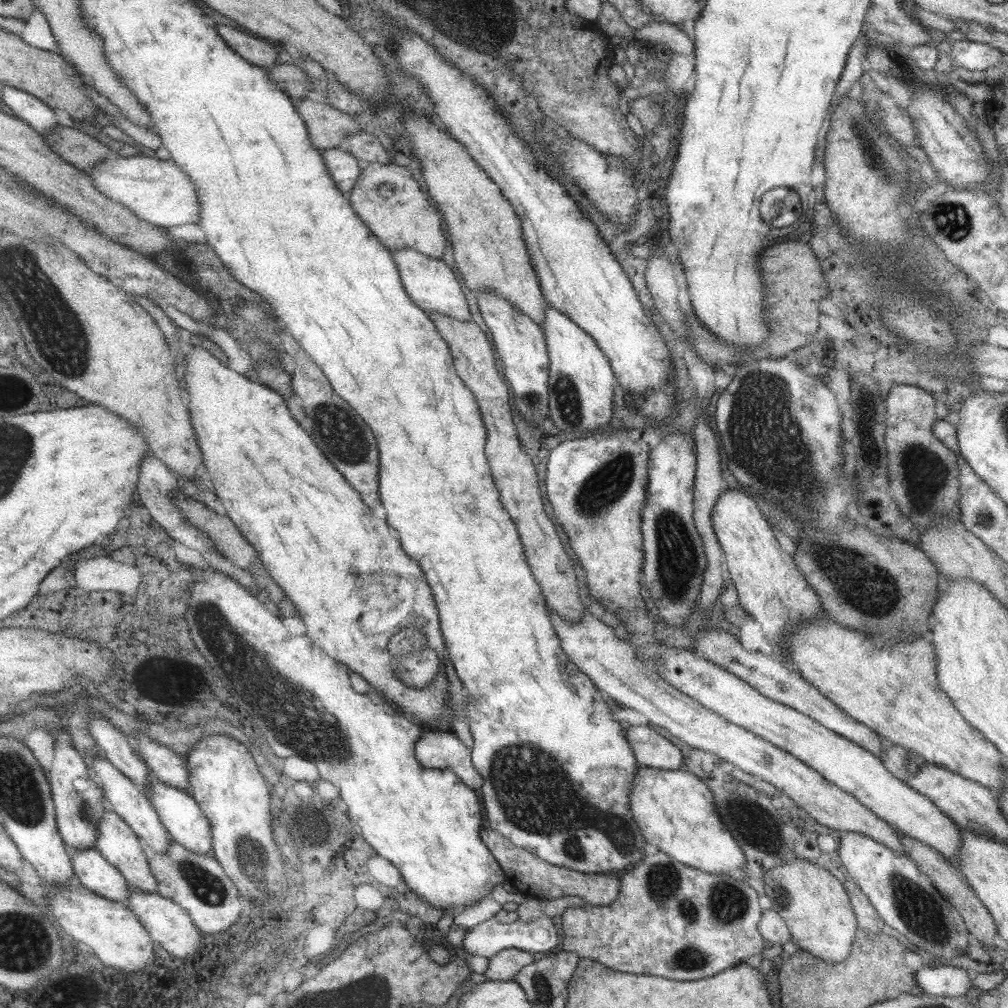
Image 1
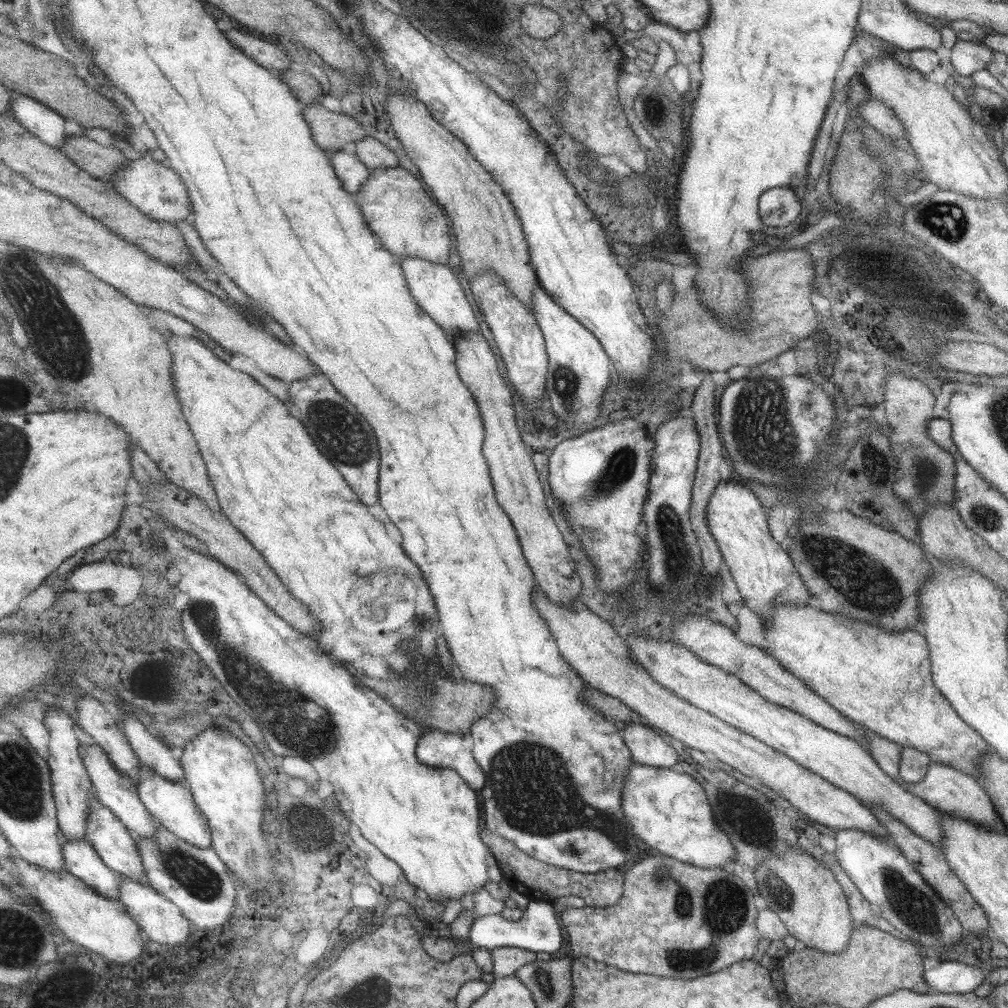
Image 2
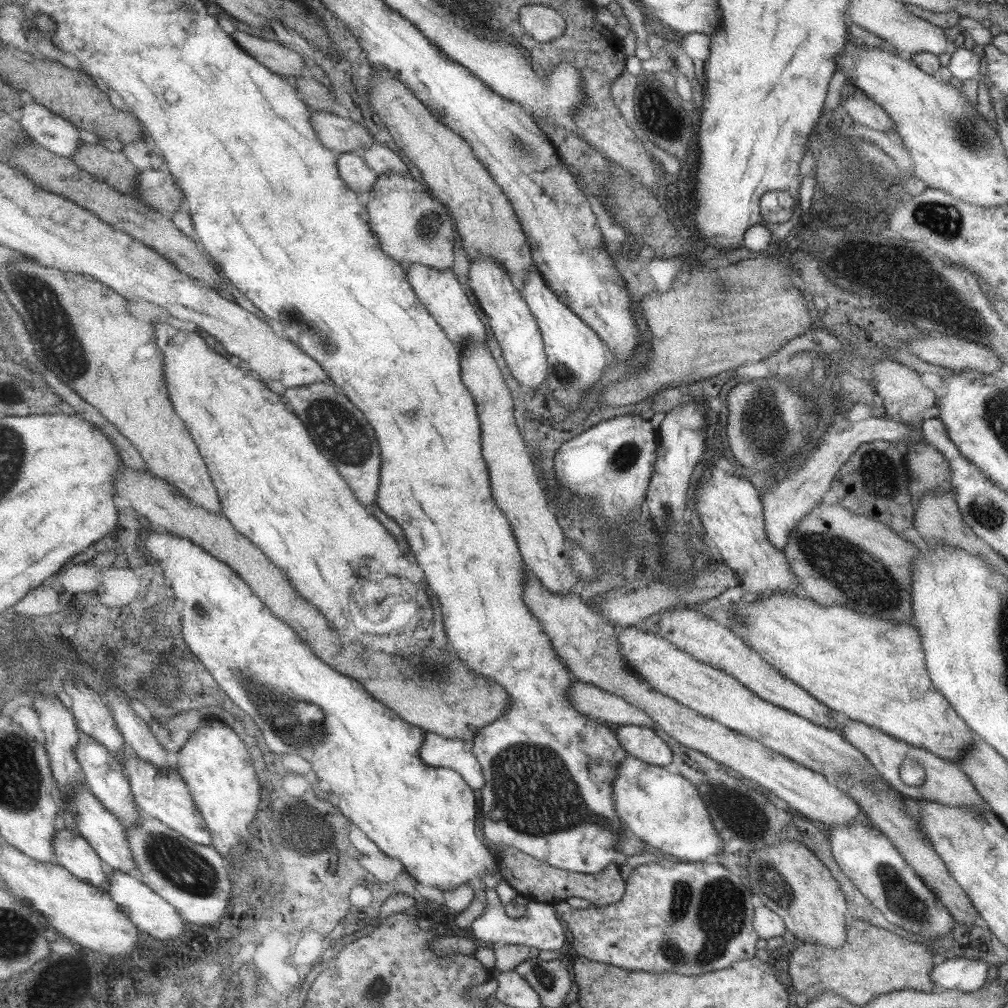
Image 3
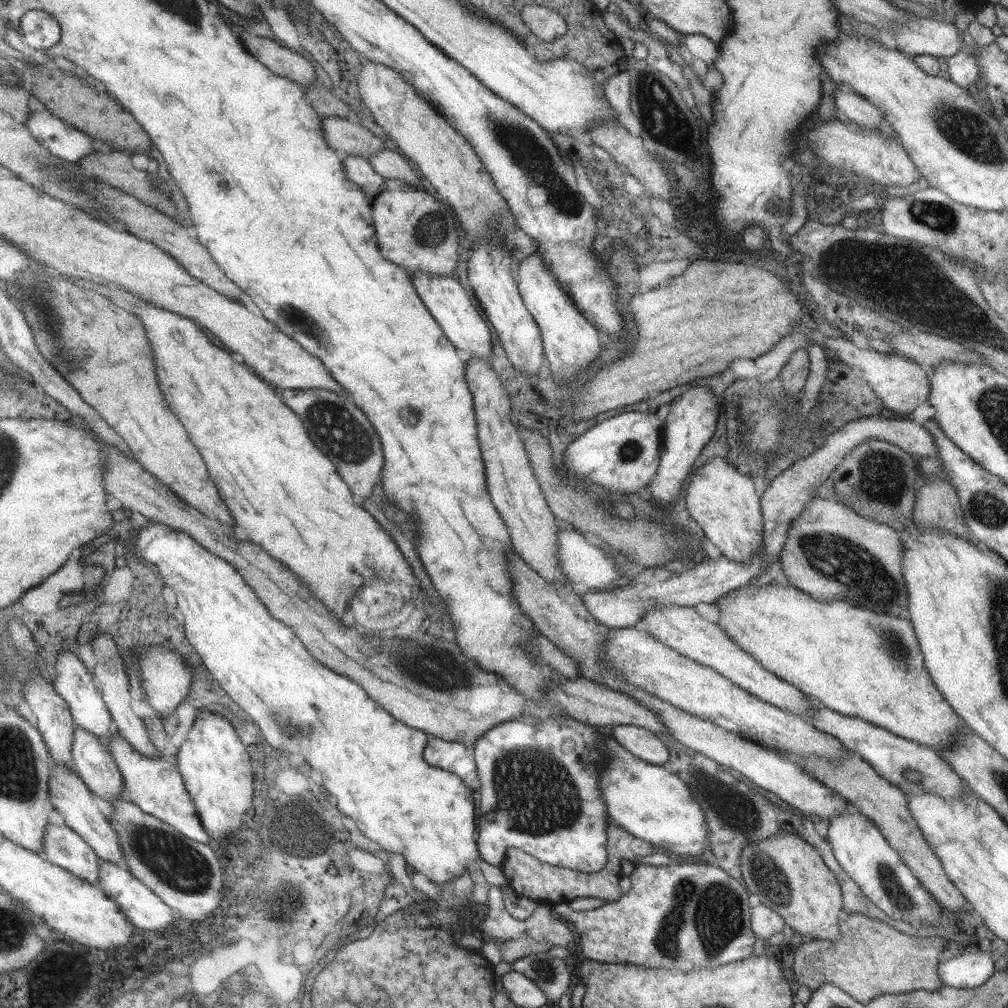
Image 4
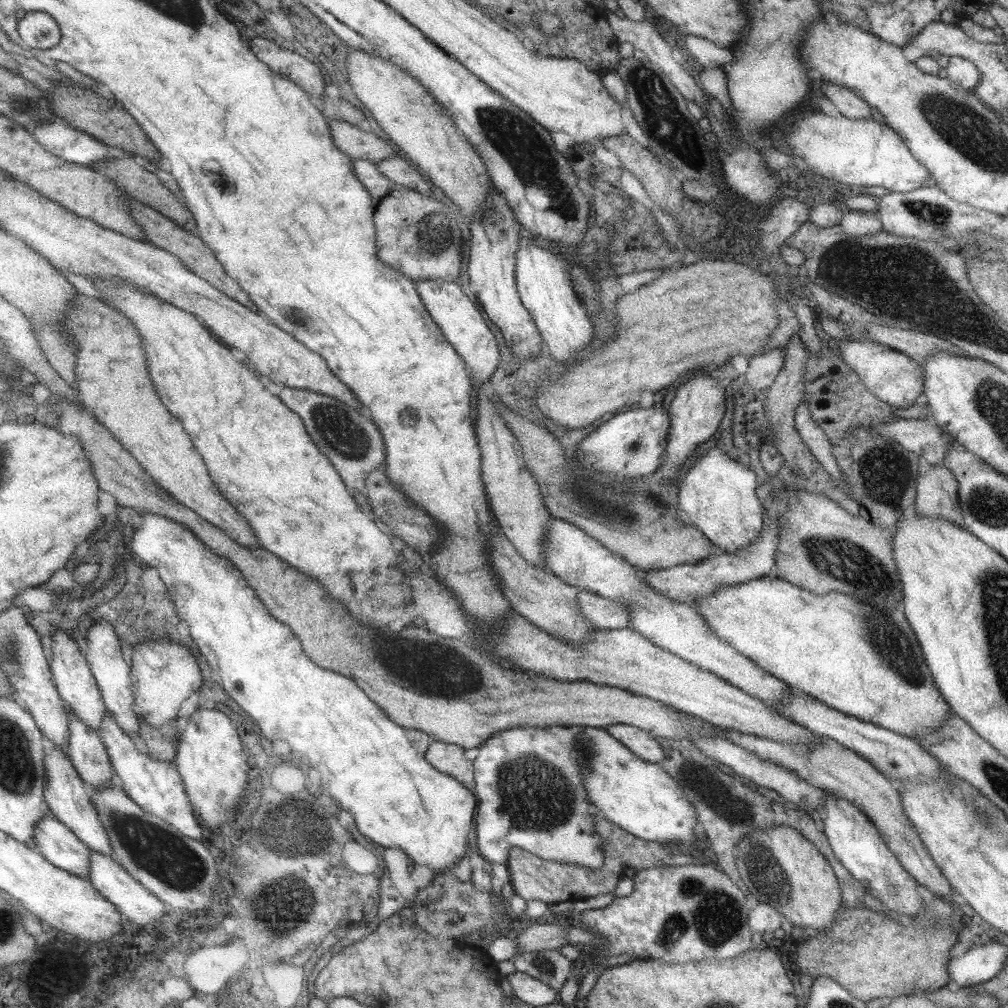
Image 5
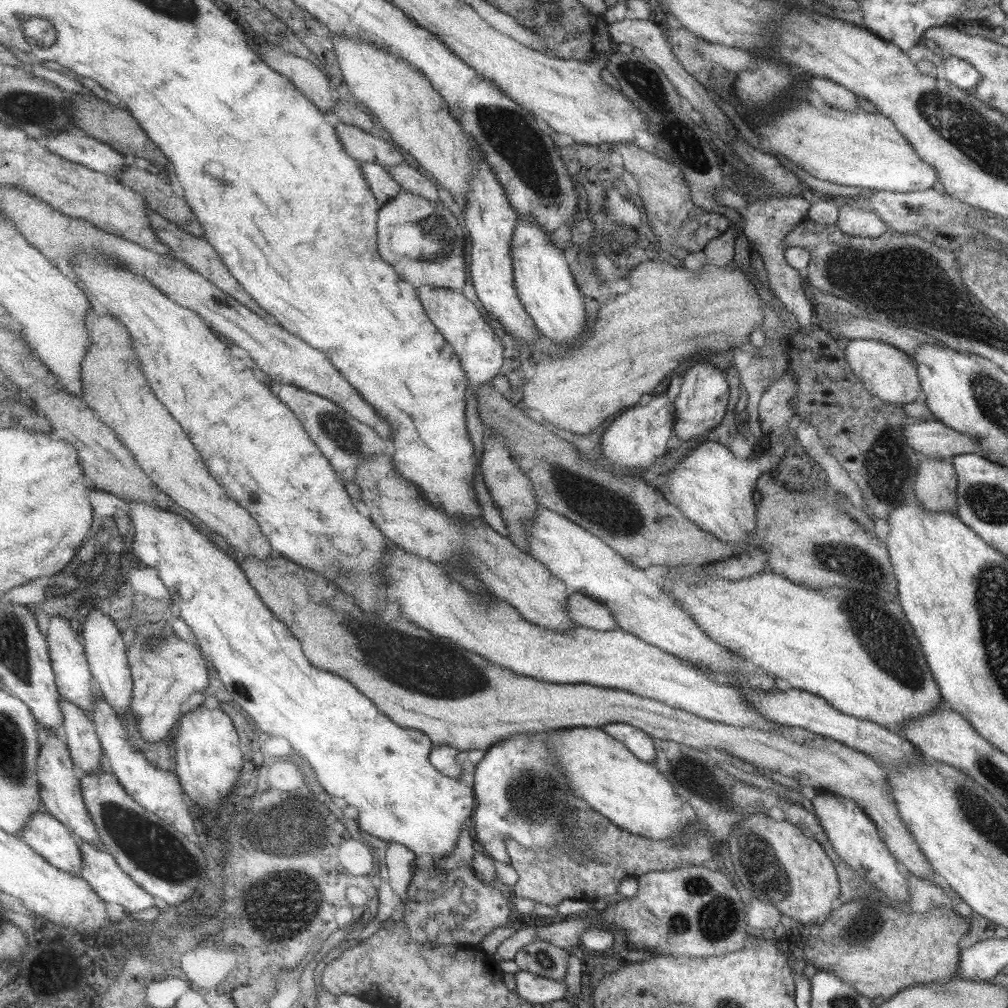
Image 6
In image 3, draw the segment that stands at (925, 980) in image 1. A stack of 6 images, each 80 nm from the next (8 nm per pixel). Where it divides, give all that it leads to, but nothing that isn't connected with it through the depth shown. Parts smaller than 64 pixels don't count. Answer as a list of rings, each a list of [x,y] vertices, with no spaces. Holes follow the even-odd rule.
[[[955,958],[935,966],[928,975],[935,989],[974,992],[985,984],[987,967],[987,963],[979,960]]]

